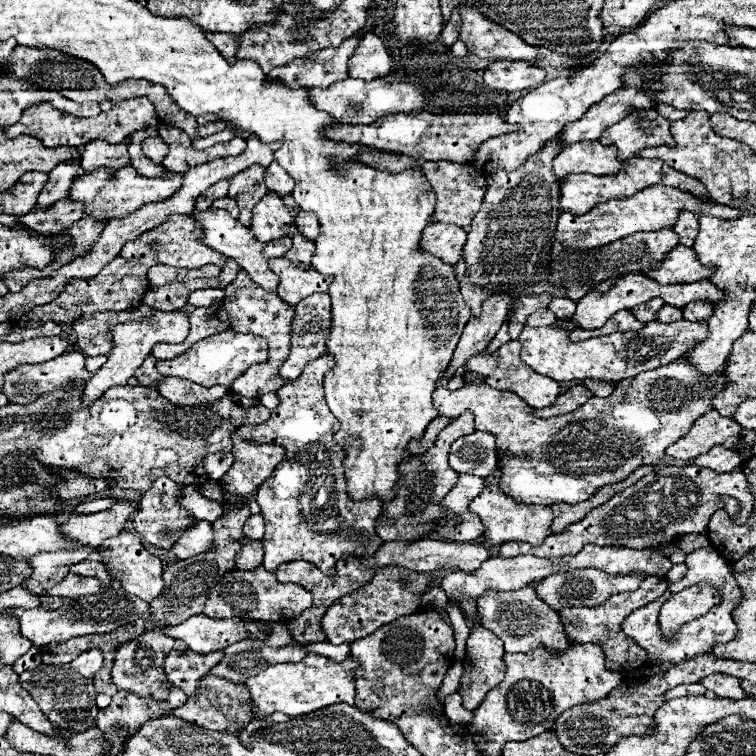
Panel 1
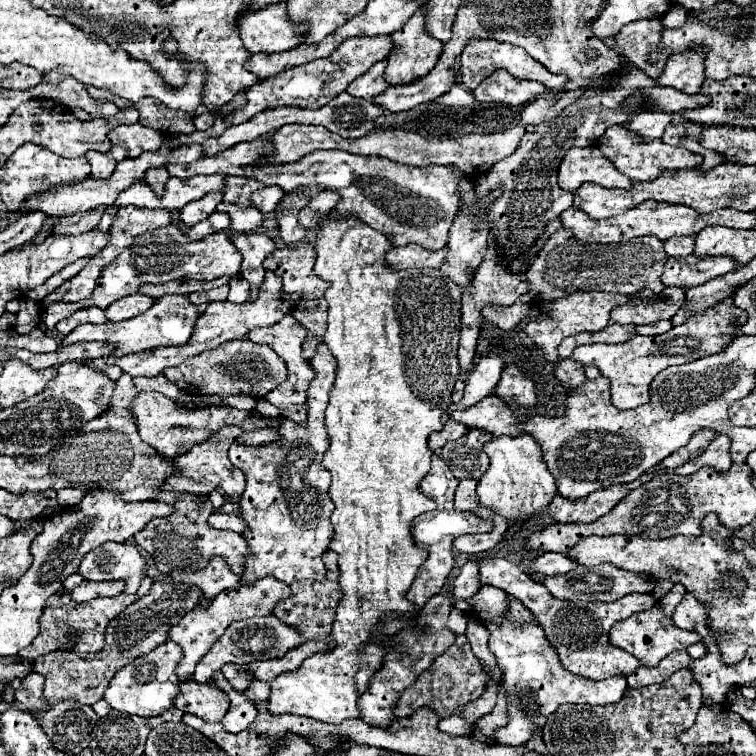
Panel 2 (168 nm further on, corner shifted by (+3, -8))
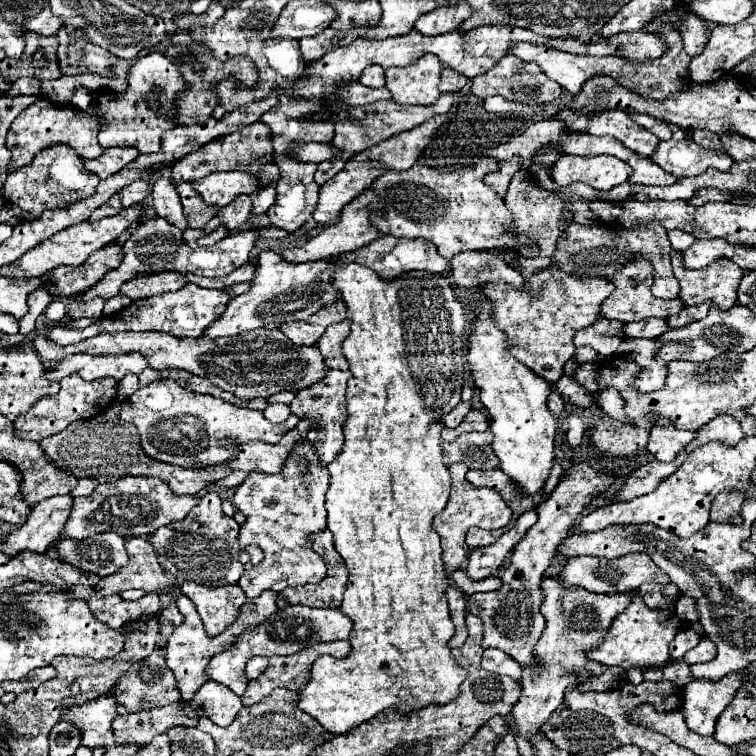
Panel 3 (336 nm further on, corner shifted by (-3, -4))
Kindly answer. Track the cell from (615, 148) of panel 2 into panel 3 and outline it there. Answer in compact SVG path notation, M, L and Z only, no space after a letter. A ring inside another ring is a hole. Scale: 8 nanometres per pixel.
M677 128L671 136L671 140L661 142L657 152L651 156L655 164L659 164L665 172L675 174L677 178L683 176L699 176L707 168L717 168L719 172L727 172L731 168L733 160L715 150L707 150L693 142L691 130Z

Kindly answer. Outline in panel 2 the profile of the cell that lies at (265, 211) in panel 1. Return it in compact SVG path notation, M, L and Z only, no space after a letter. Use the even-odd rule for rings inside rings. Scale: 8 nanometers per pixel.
M221 202L217 206L217 210L227 212L231 216L231 230L239 232L239 234L249 234L255 232L263 226L263 214L257 212L257 208L243 208L243 206L233 206L233 204L225 204Z

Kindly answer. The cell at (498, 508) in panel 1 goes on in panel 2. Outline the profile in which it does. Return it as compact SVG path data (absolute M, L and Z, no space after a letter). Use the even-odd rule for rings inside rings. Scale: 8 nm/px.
M529 434L517 438L493 438L485 444L485 452L491 458L491 464L477 484L477 496L481 506L489 508L493 514L505 516L509 524L515 524L517 520L531 520L533 516L547 510L557 494L557 486L555 478L551 476L541 458L539 444Z

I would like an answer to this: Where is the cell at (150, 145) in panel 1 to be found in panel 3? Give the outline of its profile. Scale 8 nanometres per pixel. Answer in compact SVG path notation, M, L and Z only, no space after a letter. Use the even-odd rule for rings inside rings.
M165 176L157 178L157 182L153 184L151 198L153 198L153 210L159 218L165 218L169 224L175 224L181 232L187 230L187 220L183 216L181 200L169 178L165 178Z

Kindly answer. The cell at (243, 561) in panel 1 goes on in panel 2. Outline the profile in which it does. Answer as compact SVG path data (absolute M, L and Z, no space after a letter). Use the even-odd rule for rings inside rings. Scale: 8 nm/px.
M179 494L179 498L173 502L175 512L165 518L153 518L141 532L137 532L133 538L135 542L153 556L157 568L167 574L173 570L197 570L207 564L207 560L215 554L223 556L231 568L233 574L241 576L245 568L245 558L249 554L247 540L235 532L225 530L213 530L207 526L207 518L213 514L213 504L207 496L199 494Z

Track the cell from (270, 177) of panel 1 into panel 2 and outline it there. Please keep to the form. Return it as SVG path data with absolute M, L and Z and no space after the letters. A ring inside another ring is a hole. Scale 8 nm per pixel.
M263 186L261 190L253 192L251 200L253 200L255 208L259 208L263 214L267 214L267 212L273 212L277 208L277 204L283 200L285 194L287 192L279 186Z

